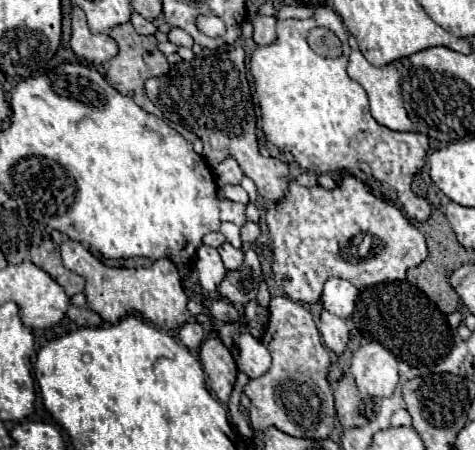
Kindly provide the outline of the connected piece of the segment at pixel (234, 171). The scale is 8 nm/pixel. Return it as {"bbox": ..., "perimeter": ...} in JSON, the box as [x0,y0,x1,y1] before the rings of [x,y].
{"bbox":[214,157,244,187],"perimeter":[[[226,157],[214,171],[216,171],[216,177],[218,177],[218,187],[224,187],[228,183],[238,185],[240,179],[244,177],[242,169],[238,167],[236,159],[232,159],[232,157]]]}

